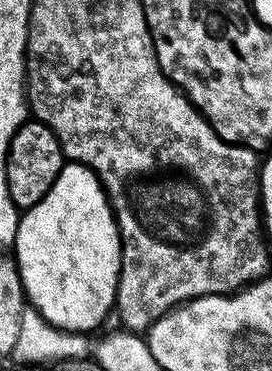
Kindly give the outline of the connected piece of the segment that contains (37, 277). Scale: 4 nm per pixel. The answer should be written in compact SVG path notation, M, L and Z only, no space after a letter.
M66 161L64 168L55 180L55 184L51 184L51 192L47 192L47 196L43 196L43 200L39 204L35 204L30 210L26 210L20 215L17 223L16 250L17 271L21 273L21 283L25 289L28 305L38 314L41 314L43 320L47 320L52 326L57 326L66 332L89 332L85 330L95 329L108 314L111 314L117 301L117 278L121 275L121 233L117 230L117 219L112 206L109 204L109 197L105 195L105 187L101 185L101 181L92 168L78 162Z

